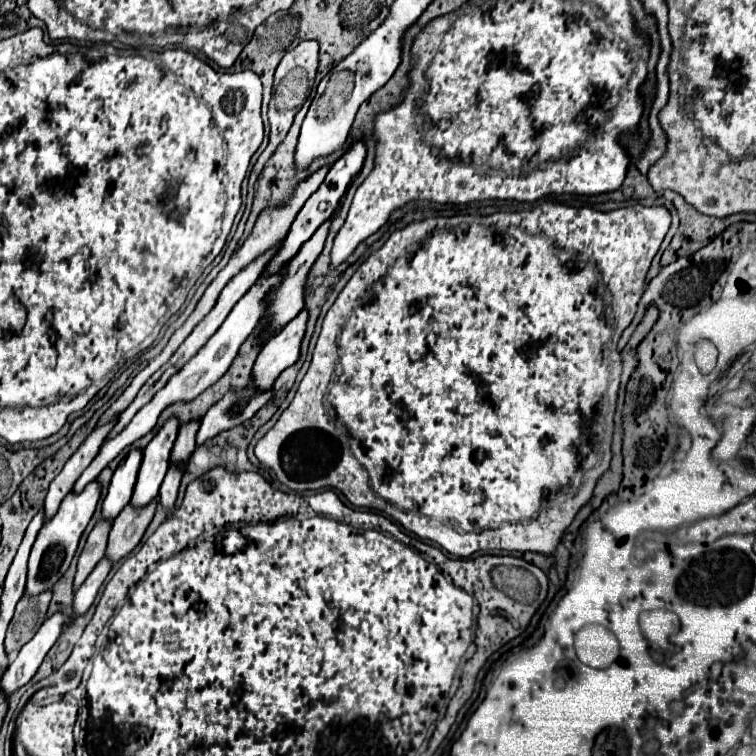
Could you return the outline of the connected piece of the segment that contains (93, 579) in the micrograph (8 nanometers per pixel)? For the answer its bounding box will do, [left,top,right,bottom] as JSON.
[71,558,111,616]

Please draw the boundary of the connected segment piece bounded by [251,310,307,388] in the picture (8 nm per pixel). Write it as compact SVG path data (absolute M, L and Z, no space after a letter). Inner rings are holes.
M301 310L277 336L269 338L261 348L253 366L255 388L273 388L277 376L297 362L301 338L305 334L307 312Z

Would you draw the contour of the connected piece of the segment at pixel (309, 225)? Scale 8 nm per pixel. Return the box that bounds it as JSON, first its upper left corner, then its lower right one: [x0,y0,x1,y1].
[263,142,367,276]

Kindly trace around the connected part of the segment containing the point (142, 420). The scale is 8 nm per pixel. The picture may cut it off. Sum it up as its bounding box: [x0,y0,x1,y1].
[73,270,283,492]

